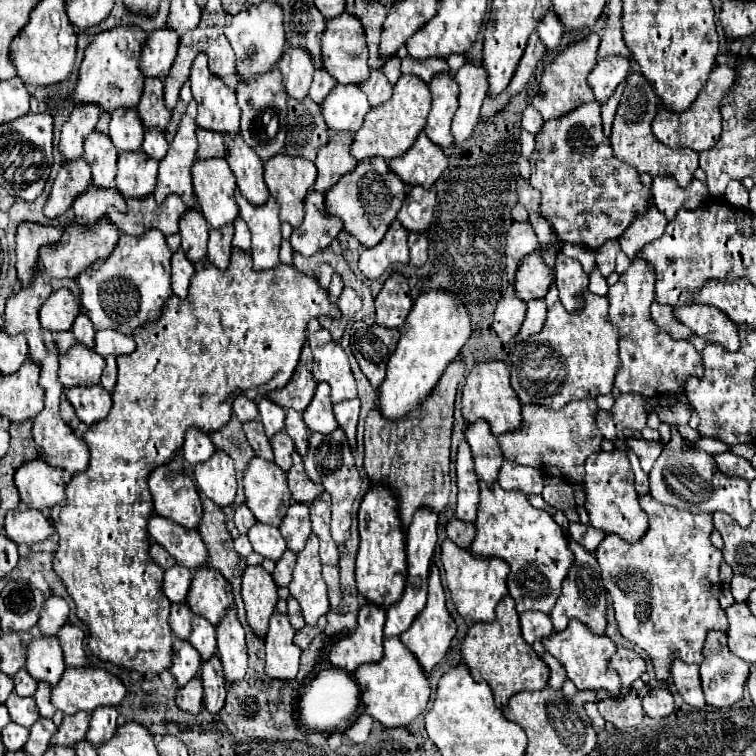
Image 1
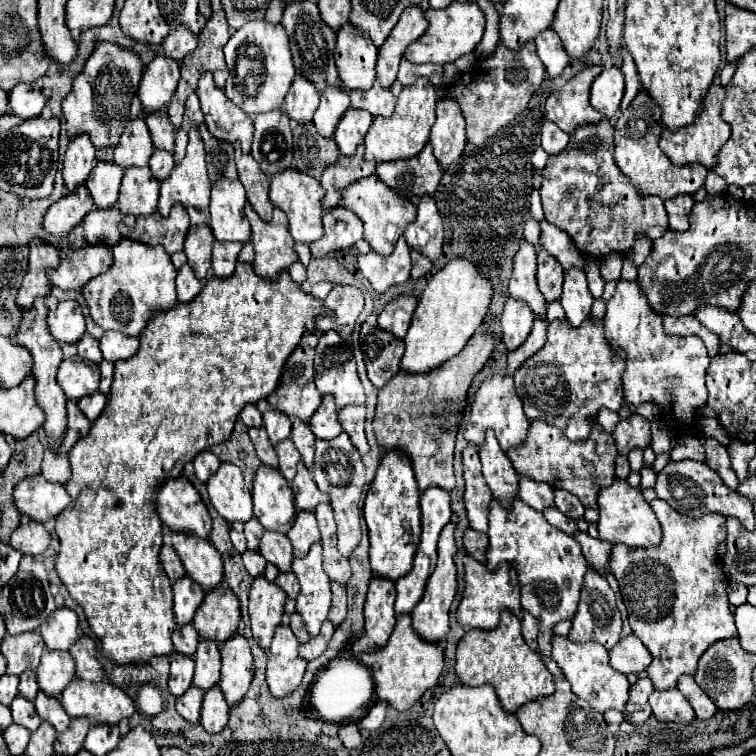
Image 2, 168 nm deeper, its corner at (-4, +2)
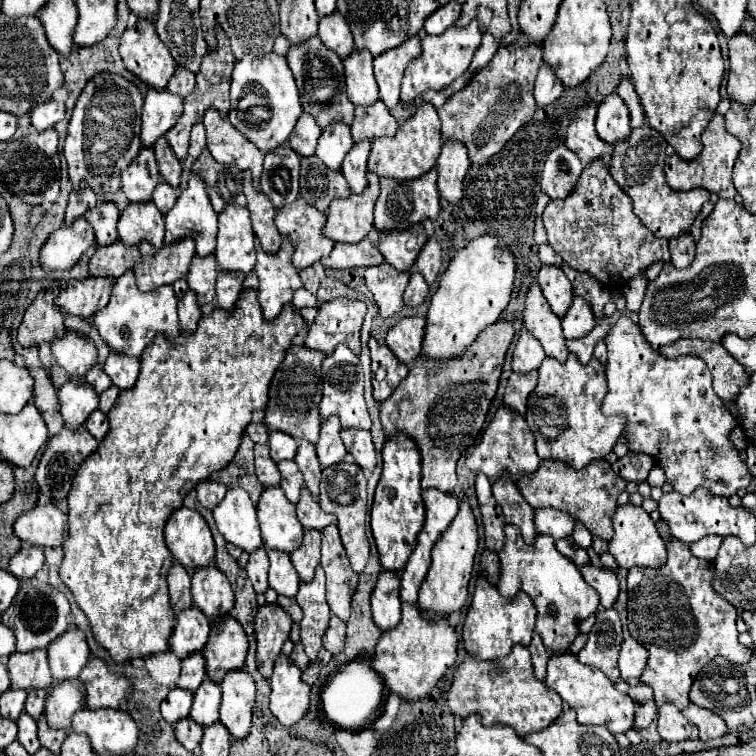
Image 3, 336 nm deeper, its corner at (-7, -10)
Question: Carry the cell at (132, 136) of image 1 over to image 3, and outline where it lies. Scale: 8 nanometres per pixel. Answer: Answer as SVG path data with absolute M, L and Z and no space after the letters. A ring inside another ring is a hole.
M141 148L137 160L125 168L125 172L121 172L121 190L129 202L149 202L159 182L161 174L157 170L155 154L149 148Z

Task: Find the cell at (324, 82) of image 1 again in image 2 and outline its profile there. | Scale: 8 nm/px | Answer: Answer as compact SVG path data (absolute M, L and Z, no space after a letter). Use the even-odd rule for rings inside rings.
M328 86L320 94L320 106L316 108L316 114L314 114L316 130L322 136L332 136L338 120L342 118L342 112L346 112L348 106L350 106L348 92L344 88L338 88L338 86L336 88Z

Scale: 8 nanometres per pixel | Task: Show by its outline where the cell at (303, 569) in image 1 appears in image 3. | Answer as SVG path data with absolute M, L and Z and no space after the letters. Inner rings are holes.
M319 566L315 570L315 578L311 582L301 582L297 598L295 598L303 610L301 620L301 644L305 648L307 658L313 662L317 658L317 652L321 650L321 638L325 634L325 628L329 626L329 606L325 602L325 574Z

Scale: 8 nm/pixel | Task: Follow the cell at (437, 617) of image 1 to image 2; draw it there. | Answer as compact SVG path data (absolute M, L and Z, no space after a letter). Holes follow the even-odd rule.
M452 516L452 522L446 524L446 528L444 528L442 534L440 534L436 570L432 572L432 576L430 576L430 580L428 580L428 584L426 584L424 598L418 602L418 606L414 606L414 612L410 612L414 632L416 632L422 640L432 642L432 644L442 642L442 640L448 636L448 632L450 632L448 614L450 614L450 606L452 606L452 600L454 600L454 594L456 594L456 568L454 568L456 544L454 544L454 524L456 524L456 516Z

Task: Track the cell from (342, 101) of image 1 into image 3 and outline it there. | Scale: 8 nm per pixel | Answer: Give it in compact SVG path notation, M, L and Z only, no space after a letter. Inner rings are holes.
M363 140L361 144L355 144L345 156L345 162L341 168L345 180L349 182L351 192L355 194L363 194L365 188L369 186L369 180L367 180L369 150L371 150L371 140Z

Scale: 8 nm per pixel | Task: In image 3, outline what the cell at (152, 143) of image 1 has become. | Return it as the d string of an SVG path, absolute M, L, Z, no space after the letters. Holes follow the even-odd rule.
M161 182L161 184L155 188L155 192L153 192L153 202L155 202L155 206L159 208L161 214L167 214L167 212L173 208L177 196L179 196L179 194L177 194L175 188L169 188L169 184Z

